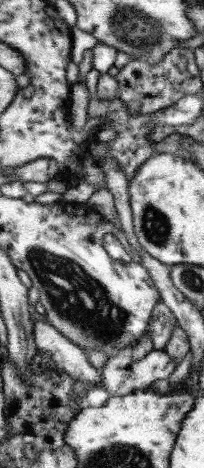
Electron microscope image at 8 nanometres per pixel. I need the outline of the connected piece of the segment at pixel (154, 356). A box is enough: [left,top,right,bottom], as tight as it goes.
[102,348,176,396]

